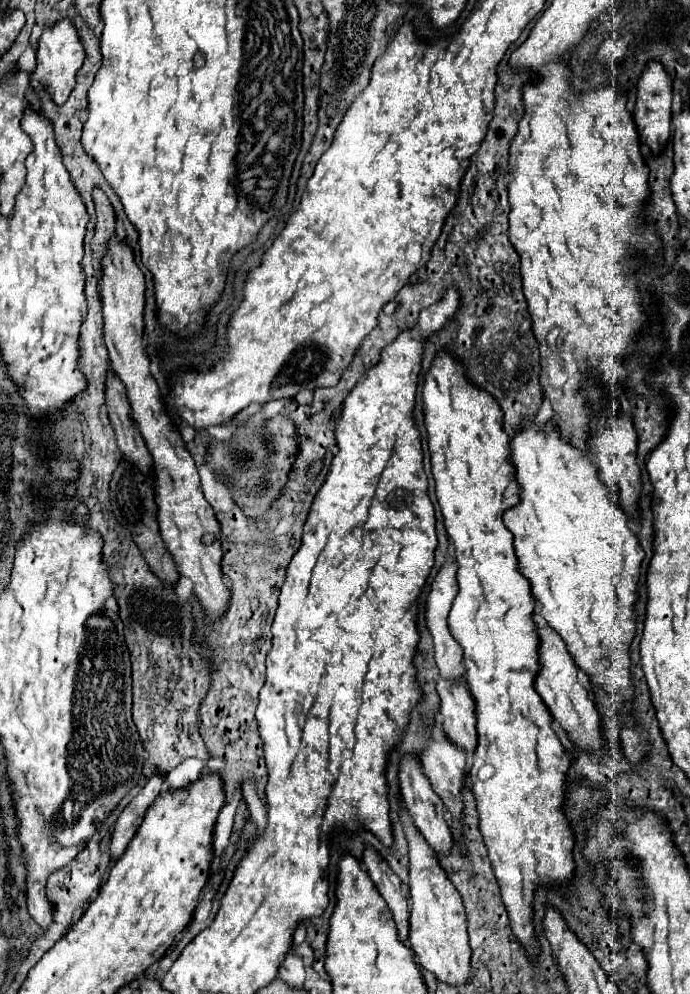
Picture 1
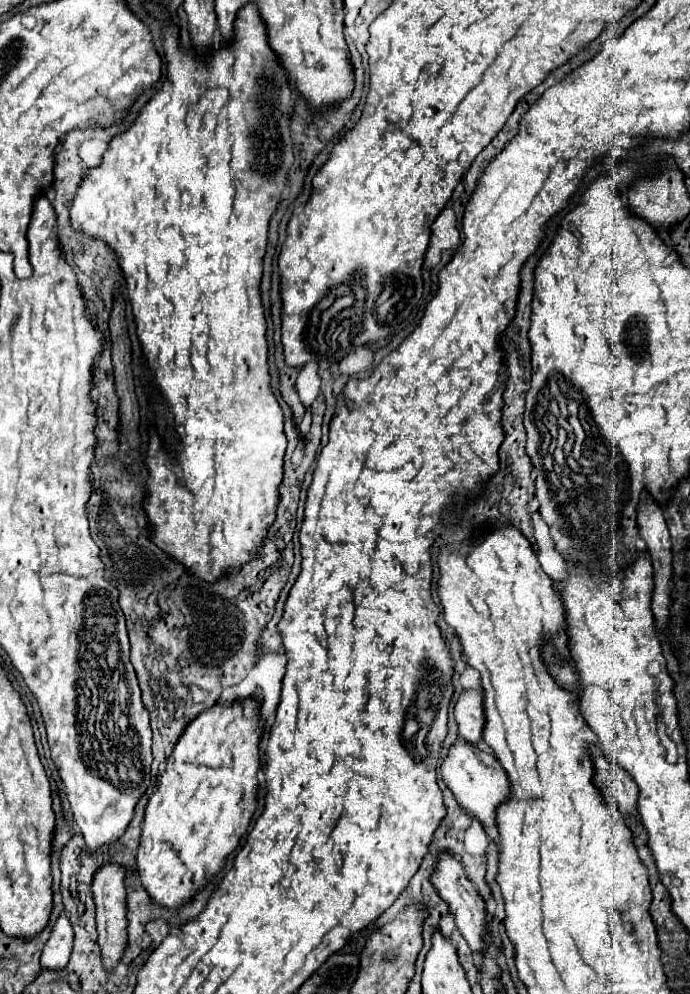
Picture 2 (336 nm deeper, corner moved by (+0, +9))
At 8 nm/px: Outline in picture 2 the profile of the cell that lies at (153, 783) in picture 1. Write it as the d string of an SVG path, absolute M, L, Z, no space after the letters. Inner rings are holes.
M105 863L97 869L93 877L93 901L97 907L97 933L99 933L99 947L101 947L101 963L107 973L115 971L119 961L123 959L123 953L127 949L127 887L125 887L125 867L119 863Z

